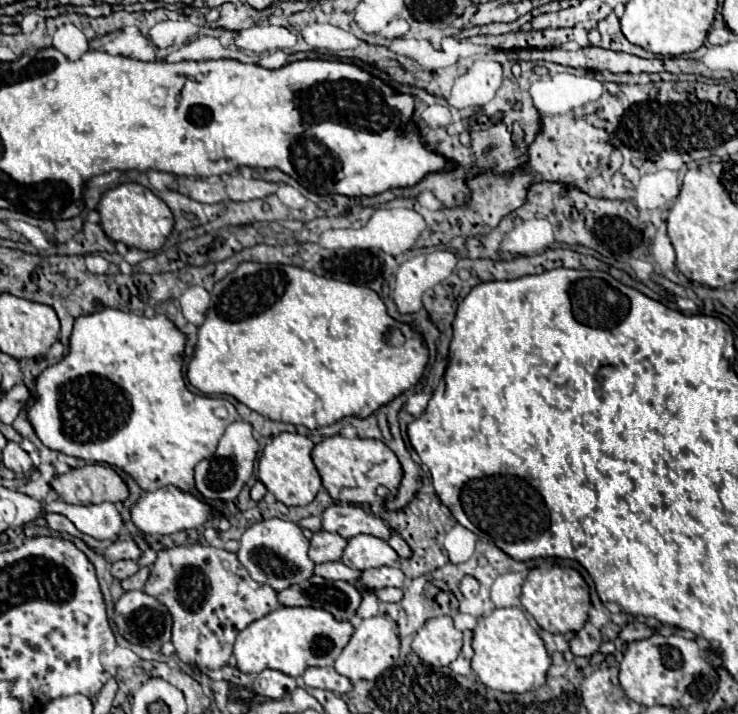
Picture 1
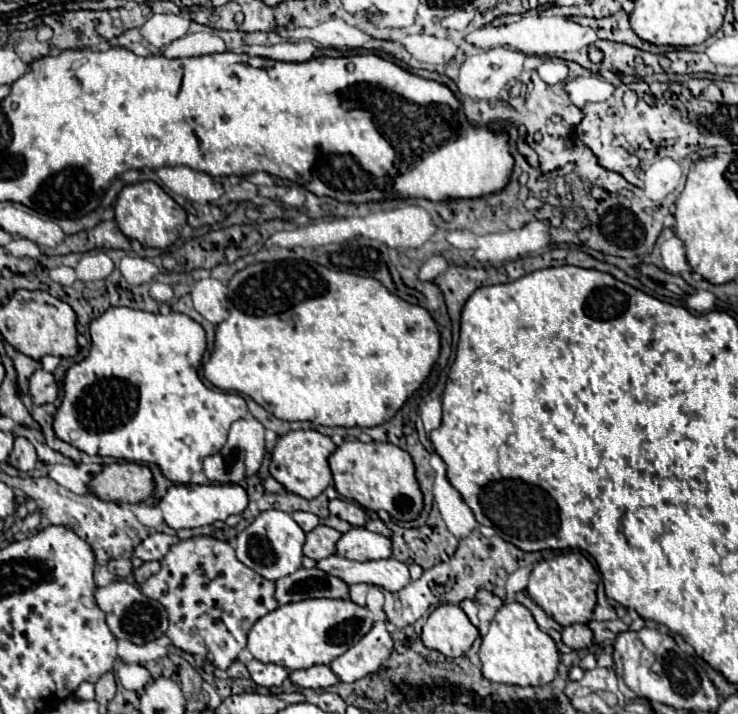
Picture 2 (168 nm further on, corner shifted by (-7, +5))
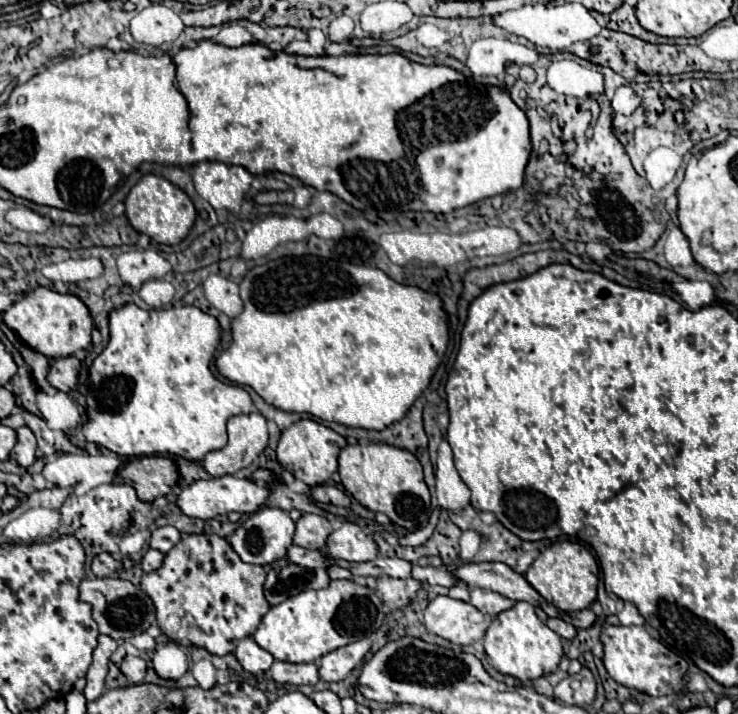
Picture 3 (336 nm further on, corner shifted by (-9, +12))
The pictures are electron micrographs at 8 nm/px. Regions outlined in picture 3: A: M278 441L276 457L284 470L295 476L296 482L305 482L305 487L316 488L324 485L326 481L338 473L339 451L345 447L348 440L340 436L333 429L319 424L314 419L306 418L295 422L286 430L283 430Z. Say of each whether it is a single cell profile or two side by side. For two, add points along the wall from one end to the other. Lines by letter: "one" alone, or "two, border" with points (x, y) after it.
A: one

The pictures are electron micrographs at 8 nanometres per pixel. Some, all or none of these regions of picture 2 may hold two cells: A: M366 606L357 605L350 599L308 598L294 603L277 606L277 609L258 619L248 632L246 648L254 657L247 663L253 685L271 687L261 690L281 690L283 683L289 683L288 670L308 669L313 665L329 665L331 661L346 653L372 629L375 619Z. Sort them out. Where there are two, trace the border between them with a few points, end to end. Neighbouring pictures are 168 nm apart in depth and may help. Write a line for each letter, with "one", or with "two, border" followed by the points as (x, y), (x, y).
A: two, border (254, 658), (263, 662), (280, 664), (287, 670)

